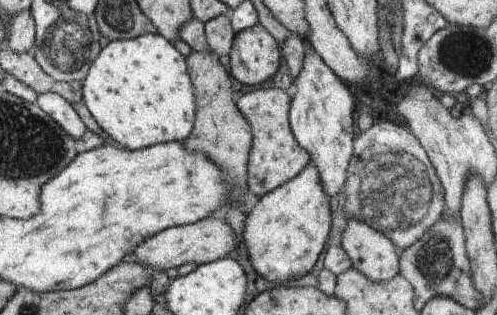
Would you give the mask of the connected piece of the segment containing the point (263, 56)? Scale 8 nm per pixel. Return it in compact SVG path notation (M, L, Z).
M258 22L236 33L229 54L231 74L240 84L259 86L277 72L281 58L281 45Z

